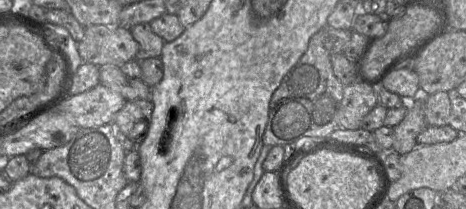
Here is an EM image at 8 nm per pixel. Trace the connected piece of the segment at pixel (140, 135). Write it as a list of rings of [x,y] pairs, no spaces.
[[[150,99],[126,101],[111,124],[116,124],[137,147],[148,134],[152,111],[153,104]]]

